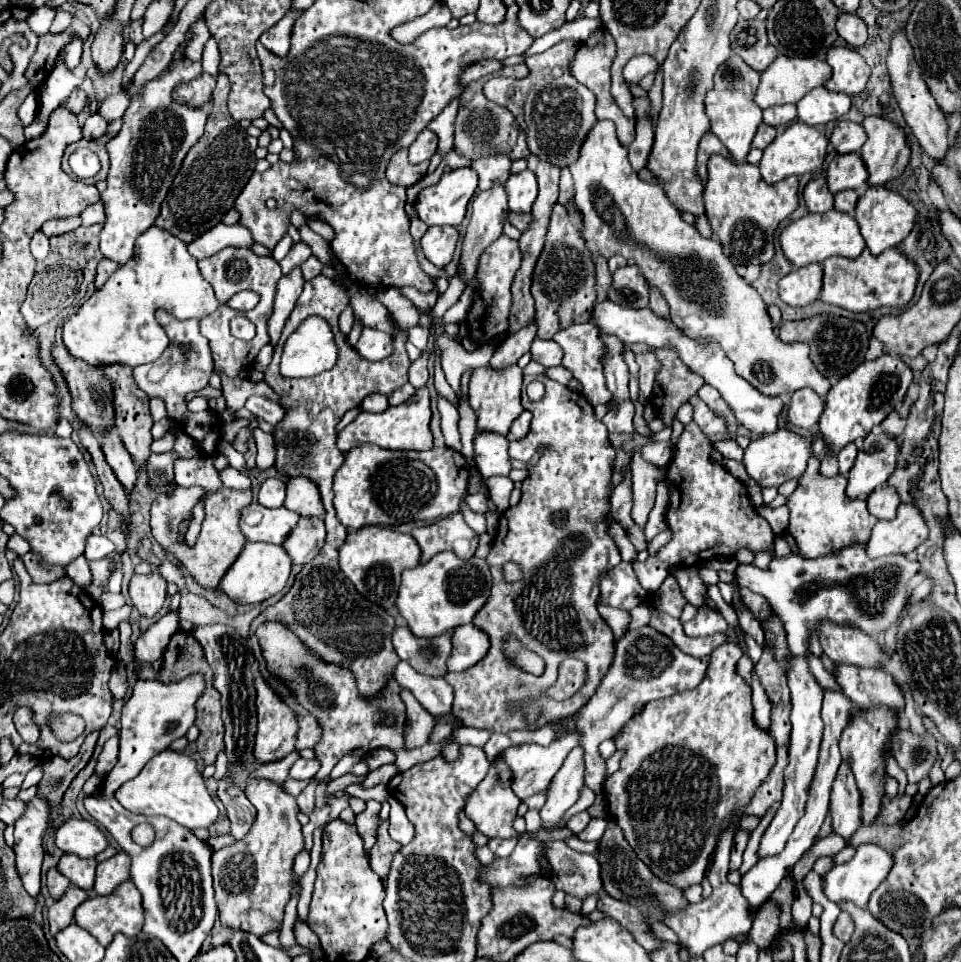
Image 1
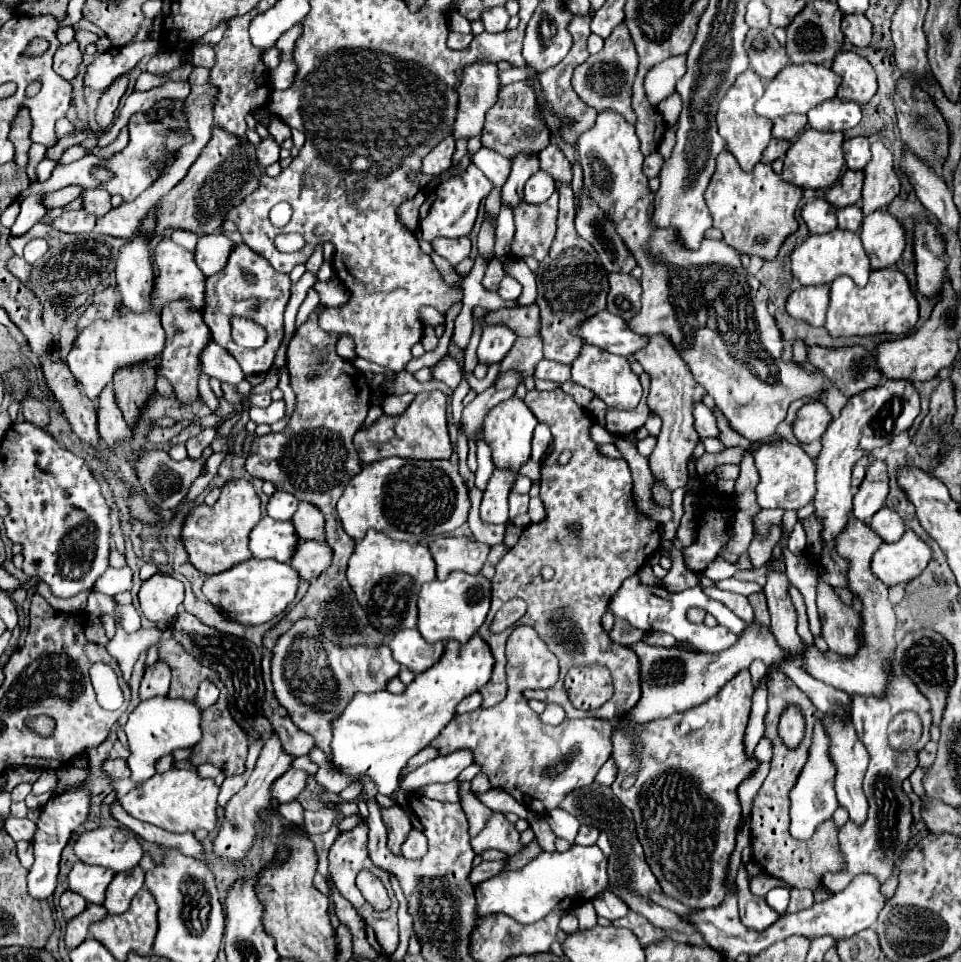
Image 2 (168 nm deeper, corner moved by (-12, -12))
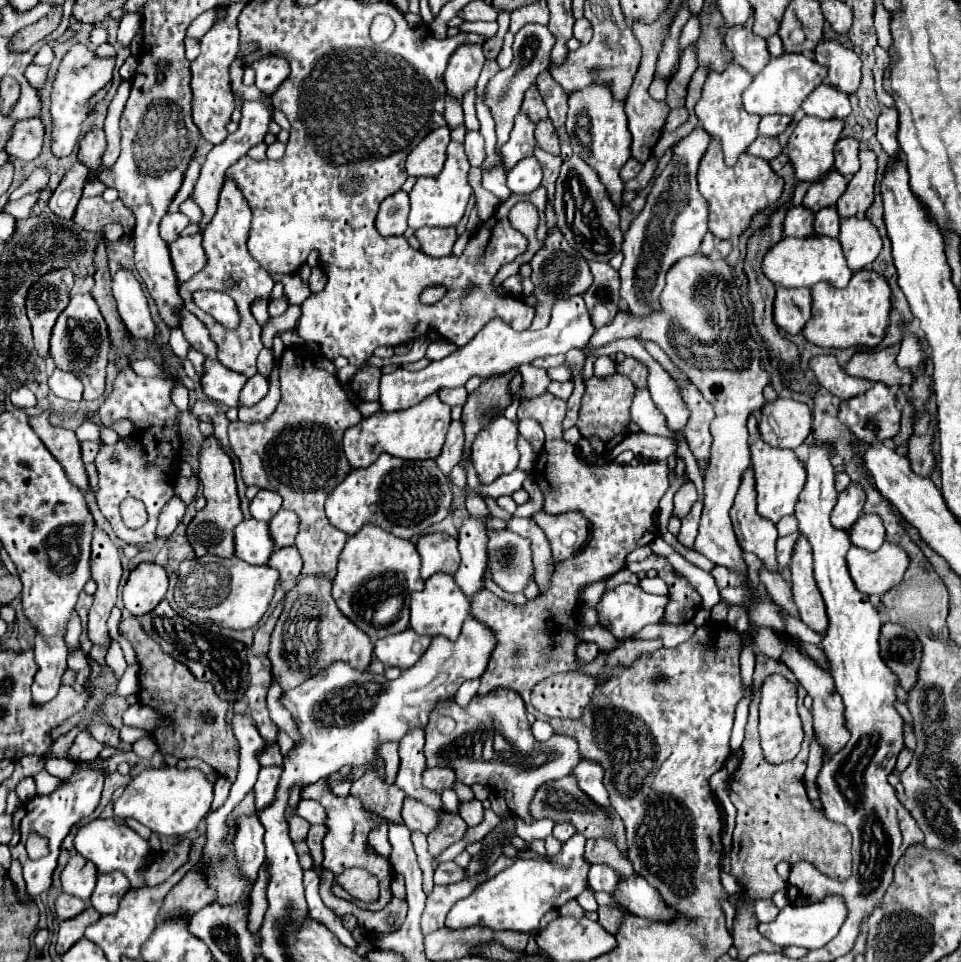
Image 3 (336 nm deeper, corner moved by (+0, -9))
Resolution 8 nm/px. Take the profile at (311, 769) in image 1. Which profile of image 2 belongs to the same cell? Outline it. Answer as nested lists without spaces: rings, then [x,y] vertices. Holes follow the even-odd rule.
[[[290,768],[274,782],[272,798],[278,802],[292,802],[306,790],[306,784],[308,784],[308,774],[304,770]]]

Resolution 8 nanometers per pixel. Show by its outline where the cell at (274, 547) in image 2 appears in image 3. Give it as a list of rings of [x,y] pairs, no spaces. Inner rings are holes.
[[[246,519],[234,529],[234,547],[236,557],[250,565],[266,565],[276,549],[268,525],[256,519]]]

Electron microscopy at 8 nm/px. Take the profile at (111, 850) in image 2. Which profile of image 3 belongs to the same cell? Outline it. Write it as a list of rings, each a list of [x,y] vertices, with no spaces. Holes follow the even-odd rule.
[[[94,819],[90,823],[86,823],[84,827],[80,827],[80,831],[74,837],[74,847],[76,851],[90,859],[96,867],[98,873],[112,873],[112,871],[122,871],[132,889],[138,889],[144,885],[144,879],[140,879],[140,869],[148,863],[148,857],[152,857],[154,853],[160,853],[160,837],[158,835],[150,835],[150,839],[146,841],[144,837],[140,837],[136,831],[132,831],[126,823],[116,821],[116,819]]]

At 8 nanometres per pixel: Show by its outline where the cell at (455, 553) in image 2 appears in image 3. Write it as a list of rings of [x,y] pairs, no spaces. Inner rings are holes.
[[[428,533],[422,535],[416,543],[422,557],[422,579],[428,579],[434,573],[454,573],[460,565],[458,541],[446,533]]]

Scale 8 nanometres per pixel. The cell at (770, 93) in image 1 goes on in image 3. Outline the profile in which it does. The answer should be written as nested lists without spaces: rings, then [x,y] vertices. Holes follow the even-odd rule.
[[[784,53],[776,59],[772,59],[750,83],[750,87],[742,93],[742,101],[744,101],[744,109],[748,113],[754,115],[780,114],[780,115],[794,115],[802,101],[824,81],[828,69],[818,65],[816,61],[804,57],[802,53]]]

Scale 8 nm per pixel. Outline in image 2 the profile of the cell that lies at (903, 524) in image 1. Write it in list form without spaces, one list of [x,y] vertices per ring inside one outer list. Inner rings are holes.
[[[906,530],[898,542],[884,542],[872,560],[872,572],[886,586],[914,580],[930,562],[932,548],[914,530]]]

